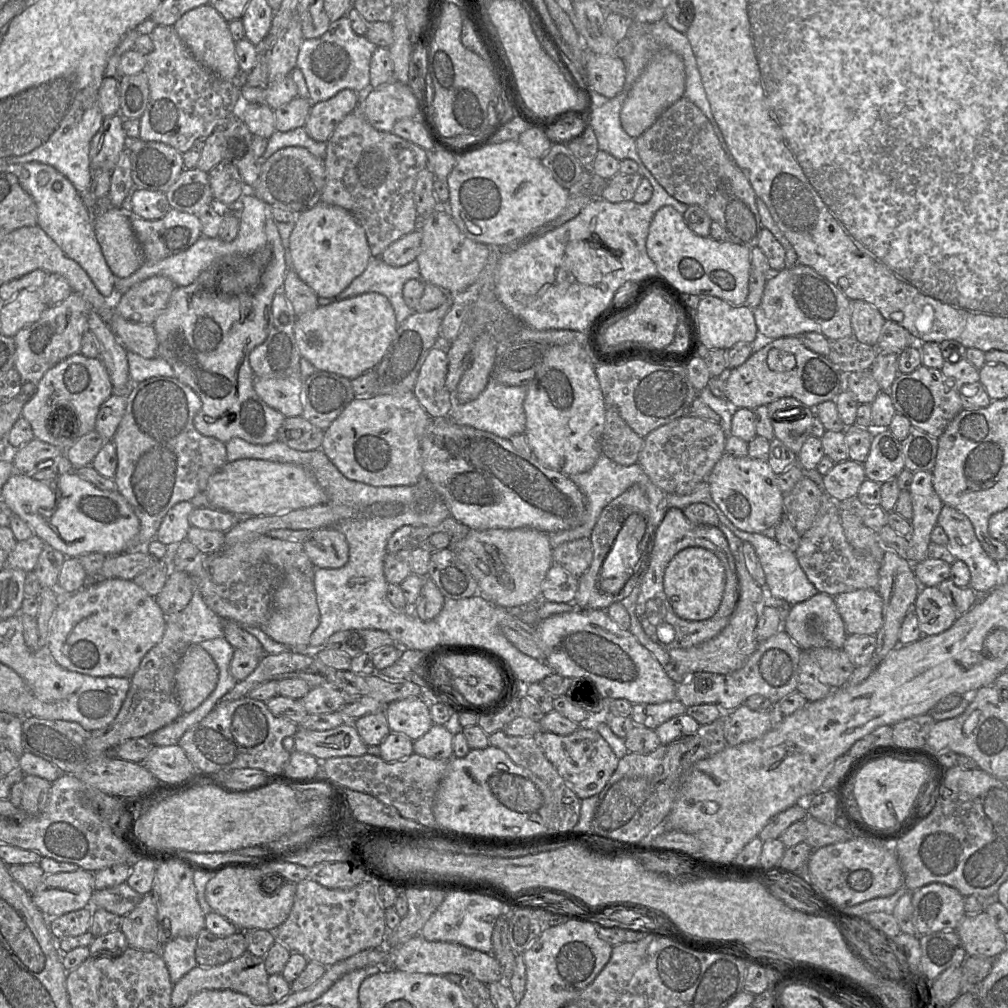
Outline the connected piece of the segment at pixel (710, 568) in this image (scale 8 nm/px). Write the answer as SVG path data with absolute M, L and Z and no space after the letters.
M687 547L669 562L664 574L664 592L682 619L700 621L711 618L718 610L725 588L725 570L719 558L702 547Z

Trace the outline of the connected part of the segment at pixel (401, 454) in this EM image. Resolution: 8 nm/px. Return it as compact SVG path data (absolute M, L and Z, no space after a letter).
M413 391L356 397L324 430L321 448L348 479L372 486L411 486L424 477L420 439L431 418Z

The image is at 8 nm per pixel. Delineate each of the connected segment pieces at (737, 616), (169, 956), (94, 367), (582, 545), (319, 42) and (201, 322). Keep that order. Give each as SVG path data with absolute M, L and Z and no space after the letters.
M720 523L719 530L724 534L730 551L733 555L739 581L739 599L736 608L729 618L725 628L712 639L689 648L665 649L654 642L644 631L642 623L636 613L637 599L640 594L639 582L630 594L621 603L630 615L631 624L629 631L637 640L647 648L655 659L661 664L665 672L677 683L682 682L696 672L710 672L715 674L729 674L742 668L749 656L757 647L756 626L765 606L767 606L768 591L765 586L760 586L752 578L746 566L743 555L743 540L738 538L729 528Z
M177 937L162 947L161 955L173 984L198 965L196 947L197 937Z
M77 353L44 374L35 395L24 405L22 416L31 425L35 439L67 450L81 437L95 430L99 409L112 394L113 385L100 358L87 358Z
M589 537L564 542L552 549L553 563L560 565L577 578L581 577L593 559L593 546Z
M347 15L331 22L321 37L305 39L298 53L296 67L304 75L310 102L316 104L326 101L342 89L351 89L358 94L375 89L370 86L370 60L376 47L365 36L353 32Z
M268 217L265 223L265 246L250 256L225 256L215 260L198 278L188 286L177 286L172 292L164 311L156 318L153 328L158 340L158 357L166 360L174 371L174 376L183 384L189 386L199 397L201 408L194 417L194 427L204 436L215 437L225 444L232 438L238 437L252 444L266 445L278 439L278 431L286 417L278 410L267 405L254 389L255 374L251 368L249 355L258 345L262 344L271 328L271 308L274 296L280 292L284 285L287 266L284 259L284 248L278 232L277 223Z

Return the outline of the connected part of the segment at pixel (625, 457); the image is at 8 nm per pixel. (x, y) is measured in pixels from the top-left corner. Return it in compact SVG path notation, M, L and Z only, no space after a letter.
M607 408L601 437L601 452L617 464L638 463L644 438L636 434L613 408Z

